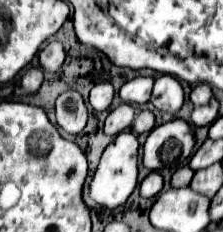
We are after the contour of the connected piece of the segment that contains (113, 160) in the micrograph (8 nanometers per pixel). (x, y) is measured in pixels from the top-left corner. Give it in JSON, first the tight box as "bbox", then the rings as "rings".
{"bbox":[91,132,139,208],"rings":[[[121,132],[115,136],[115,140],[105,148],[103,156],[101,156],[101,162],[97,166],[97,172],[93,176],[93,182],[91,182],[91,198],[101,204],[103,208],[117,208],[121,204],[125,204],[125,200],[129,198],[129,194],[135,190],[137,186],[137,150],[139,150],[139,142],[137,142],[137,136],[133,132]]]}

